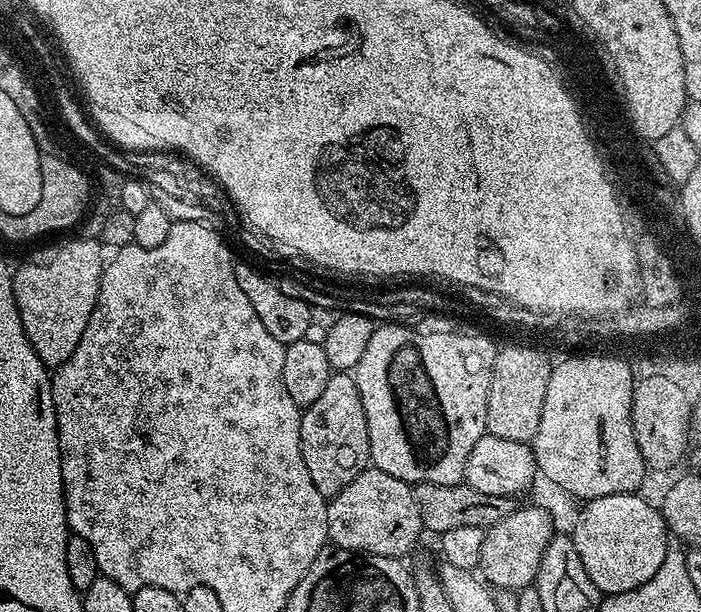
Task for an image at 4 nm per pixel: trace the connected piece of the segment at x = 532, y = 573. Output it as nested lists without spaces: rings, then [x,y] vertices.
[[[513,507],[512,512],[506,514],[506,518],[502,518],[502,522],[485,531],[479,575],[496,590],[519,590],[535,585],[542,554],[546,554],[546,546],[553,535],[552,516],[546,509]]]

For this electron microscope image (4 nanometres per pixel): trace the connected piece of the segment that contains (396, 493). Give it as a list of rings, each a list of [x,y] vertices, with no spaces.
[[[371,466],[328,500],[328,538],[337,548],[367,552],[369,556],[404,558],[423,528],[415,487]]]

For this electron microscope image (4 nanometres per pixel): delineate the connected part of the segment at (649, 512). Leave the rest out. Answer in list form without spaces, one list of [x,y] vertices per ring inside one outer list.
[[[623,492],[594,498],[581,508],[570,535],[590,582],[599,592],[604,596],[626,594],[658,574],[670,547],[670,533],[655,503],[643,500],[636,492]]]

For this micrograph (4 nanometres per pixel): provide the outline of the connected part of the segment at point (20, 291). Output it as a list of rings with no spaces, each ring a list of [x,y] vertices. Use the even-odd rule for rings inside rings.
[[[74,238],[68,240],[49,260],[41,264],[24,264],[12,272],[12,289],[14,302],[18,306],[18,314],[22,322],[22,330],[38,358],[49,370],[61,368],[74,354],[78,342],[82,342],[82,334],[86,330],[86,322],[90,322],[90,314],[94,314],[94,306],[98,302],[100,279],[106,263],[105,249],[99,239]]]

